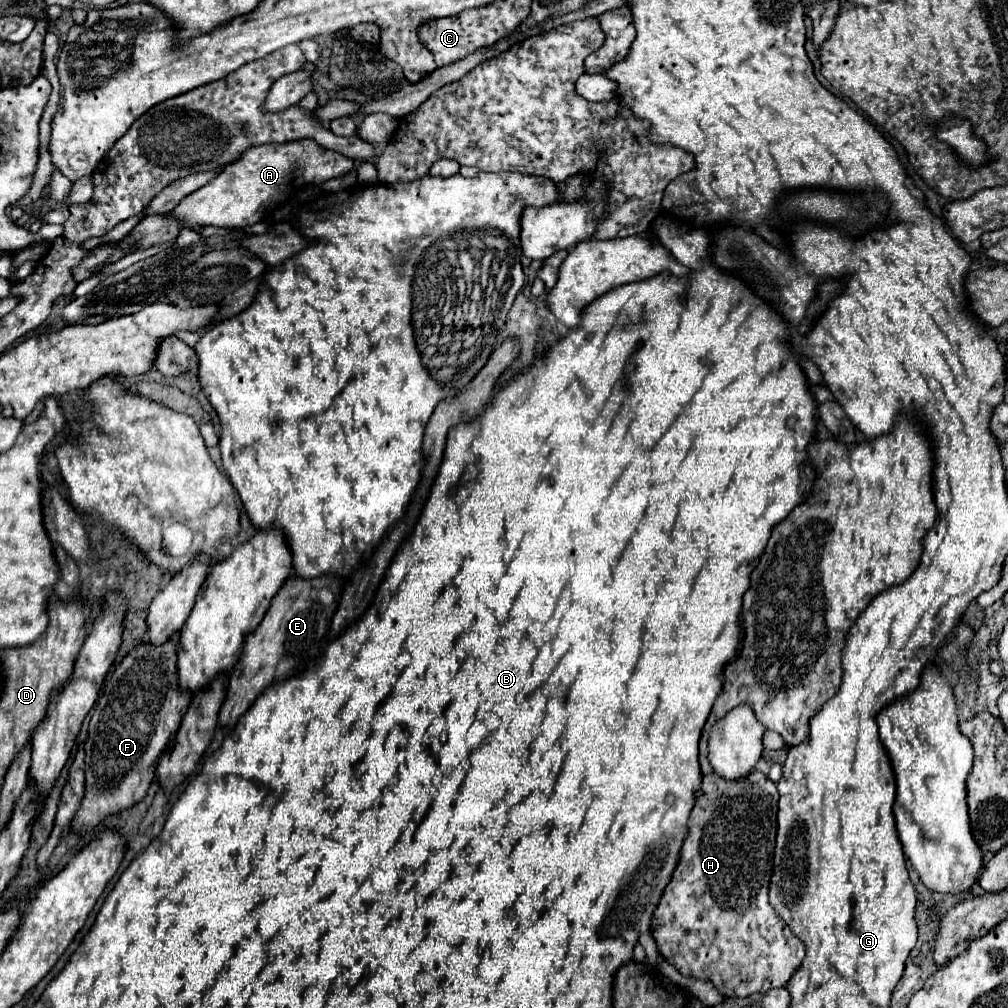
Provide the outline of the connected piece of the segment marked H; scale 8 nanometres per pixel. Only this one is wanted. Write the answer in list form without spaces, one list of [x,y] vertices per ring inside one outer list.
[[[752,772],[748,774],[748,778],[744,778],[738,784],[730,784],[730,786],[710,786],[710,780],[702,780],[700,784],[700,792],[696,794],[696,804],[690,812],[688,818],[688,834],[682,842],[680,848],[680,858],[678,864],[674,868],[672,880],[668,882],[668,886],[664,888],[664,894],[660,898],[660,904],[654,910],[652,916],[652,936],[658,944],[658,950],[662,956],[666,956],[684,976],[696,976],[696,978],[708,978],[714,982],[714,986],[718,988],[718,992],[722,996],[750,996],[754,992],[768,992],[772,988],[784,986],[786,980],[790,980],[790,976],[800,968],[802,960],[804,960],[804,944],[800,944],[800,940],[792,934],[792,930],[776,916],[774,908],[768,902],[768,882],[770,882],[770,874],[772,874],[772,858],[774,858],[774,838],[776,838],[776,812],[778,812],[778,790],[776,784],[762,772]]]

